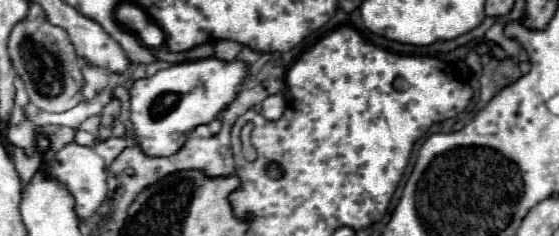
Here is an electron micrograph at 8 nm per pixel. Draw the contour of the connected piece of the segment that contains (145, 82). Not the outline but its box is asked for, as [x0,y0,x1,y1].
[132,57,248,157]

